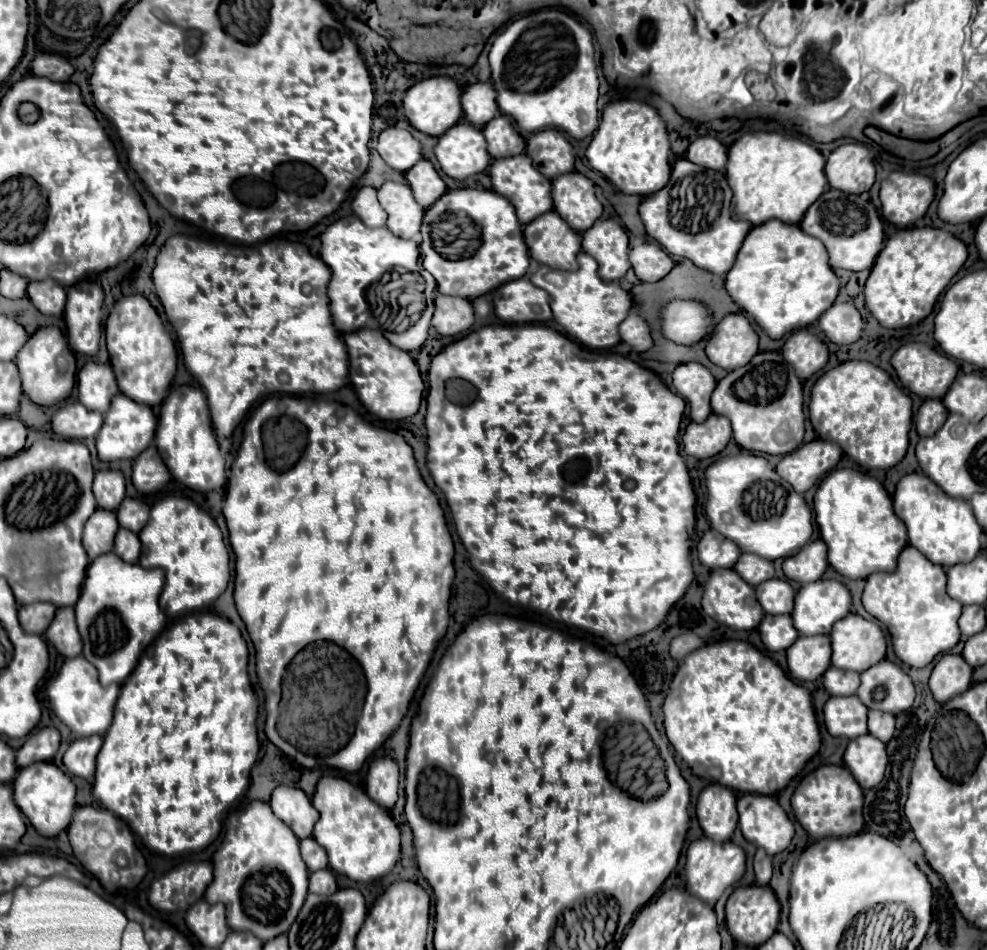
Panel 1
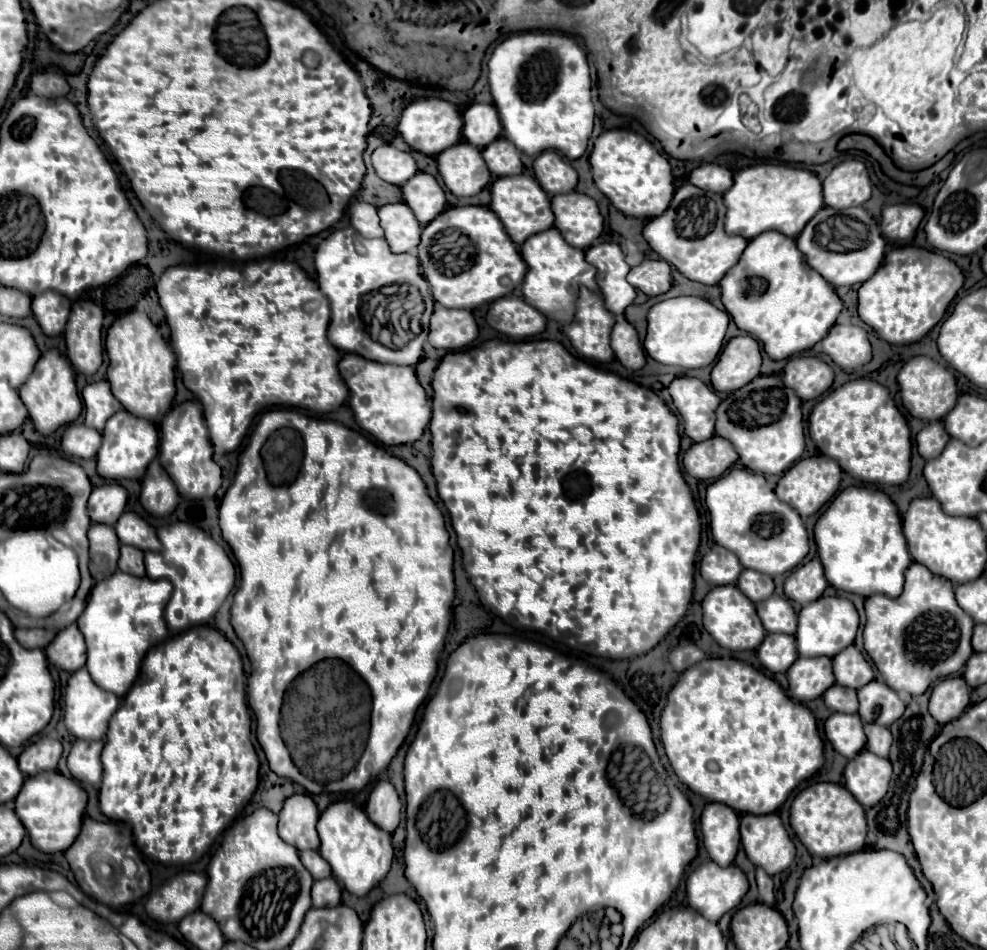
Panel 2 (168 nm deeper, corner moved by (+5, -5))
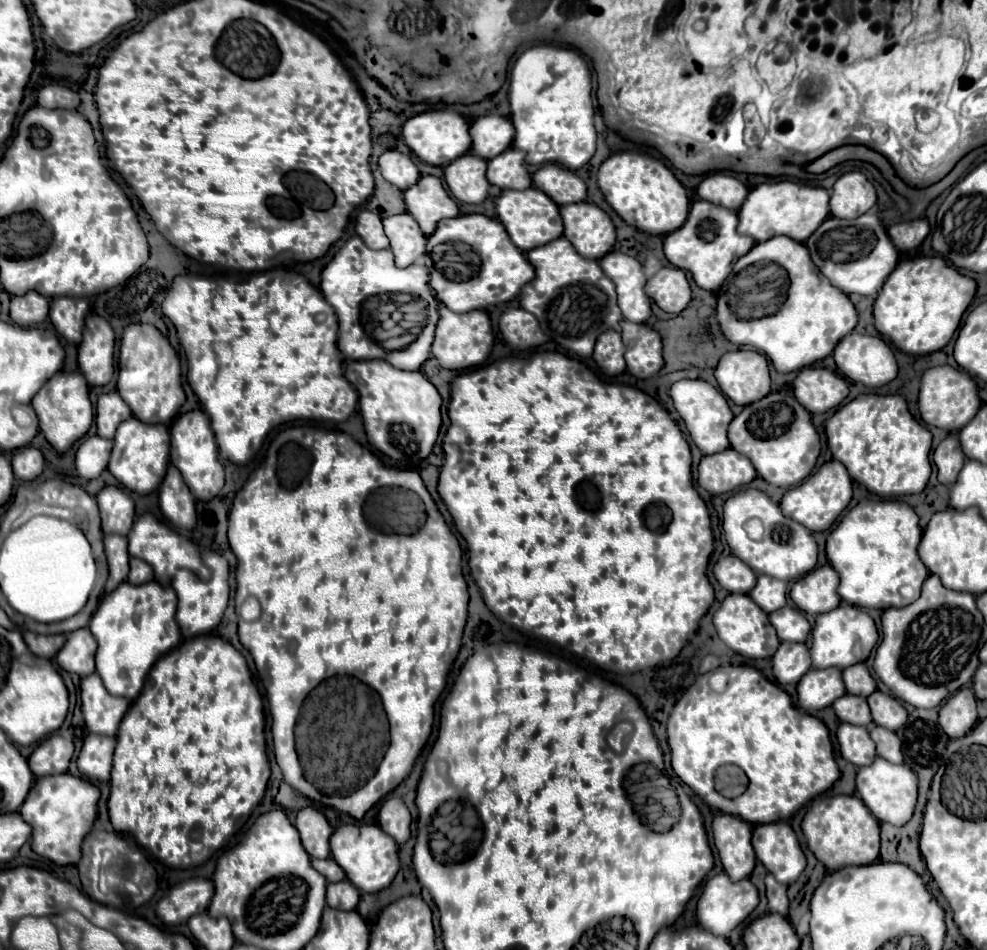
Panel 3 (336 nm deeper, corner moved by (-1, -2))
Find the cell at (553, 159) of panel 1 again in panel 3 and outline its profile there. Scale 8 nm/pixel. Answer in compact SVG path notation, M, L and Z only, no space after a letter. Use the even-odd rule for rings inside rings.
M543 165L533 175L533 185L547 193L559 207L571 205L575 201L583 201L587 197L587 187L583 179L579 179L571 169L565 169L561 165Z

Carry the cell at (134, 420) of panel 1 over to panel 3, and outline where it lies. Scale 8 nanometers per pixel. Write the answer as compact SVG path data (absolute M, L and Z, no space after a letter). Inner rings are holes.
M135 417L119 425L115 435L115 447L109 461L109 471L125 489L135 491L139 495L153 493L165 477L167 465L169 465L169 429L165 425L147 425Z

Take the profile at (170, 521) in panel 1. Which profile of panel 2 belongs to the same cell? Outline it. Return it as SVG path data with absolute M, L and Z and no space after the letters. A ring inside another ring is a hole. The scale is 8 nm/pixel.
M187 522L159 526L157 536L161 550L145 552L145 570L149 578L167 578L173 584L173 594L165 606L165 622L173 632L183 632L191 624L209 622L235 586L235 566L225 548L205 530Z

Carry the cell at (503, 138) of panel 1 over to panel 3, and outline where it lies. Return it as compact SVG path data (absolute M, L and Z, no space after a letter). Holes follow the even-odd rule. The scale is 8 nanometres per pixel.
M509 147L499 157L489 161L487 179L491 185L497 185L503 191L505 189L523 191L533 185L531 175L525 167L525 153L515 147Z

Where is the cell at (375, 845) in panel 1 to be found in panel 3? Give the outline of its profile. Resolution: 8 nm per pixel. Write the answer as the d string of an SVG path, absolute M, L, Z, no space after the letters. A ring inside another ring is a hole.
M343 825L331 835L331 857L345 871L347 879L365 893L377 893L391 885L399 871L397 845L377 825Z

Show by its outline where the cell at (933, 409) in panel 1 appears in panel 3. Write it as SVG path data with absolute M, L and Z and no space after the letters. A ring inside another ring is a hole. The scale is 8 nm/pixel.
M949 435L947 439L943 439L939 443L939 447L935 449L933 461L939 471L939 483L943 483L947 487L953 485L957 481L959 469L963 469L963 461L965 461L965 453L959 445L957 435Z

